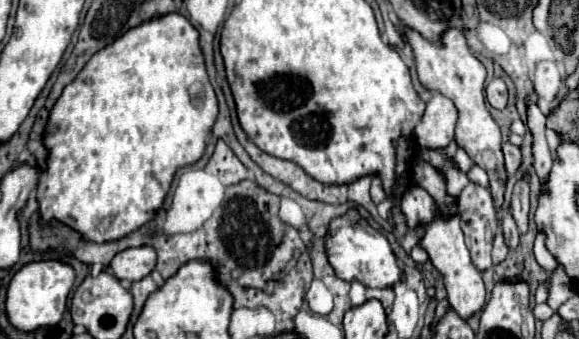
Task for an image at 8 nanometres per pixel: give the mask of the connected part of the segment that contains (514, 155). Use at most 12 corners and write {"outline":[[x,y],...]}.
{"outline":[[503,143],[507,175],[521,167],[521,149]]}

